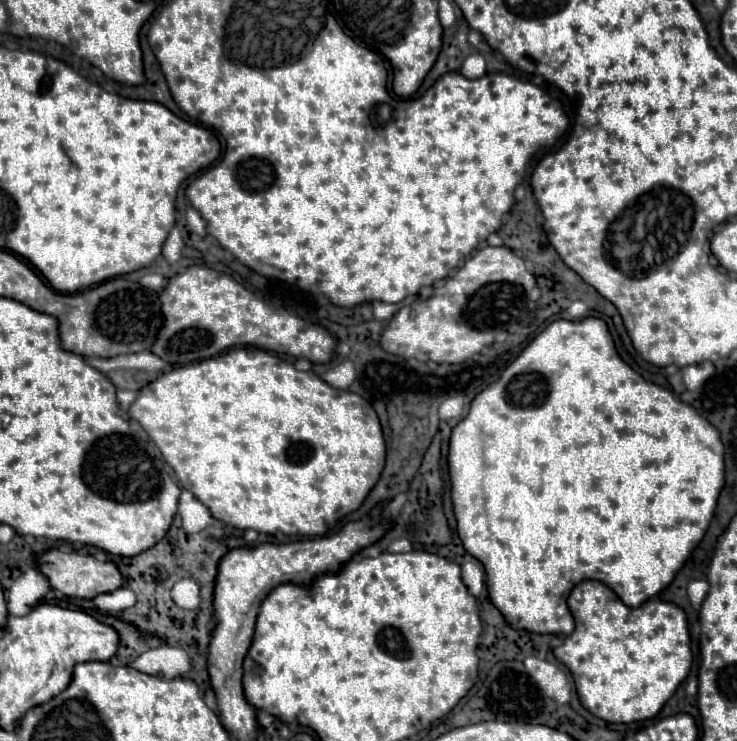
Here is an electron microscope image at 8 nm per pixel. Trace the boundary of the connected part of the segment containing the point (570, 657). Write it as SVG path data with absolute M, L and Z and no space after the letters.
M584 580L576 584L568 596L568 606L572 610L576 630L564 638L562 646L554 648L554 656L558 662L568 666L582 706L594 716L616 724L654 718L676 688L685 681L692 666L688 622L682 608L658 598L652 598L638 608L630 608L598 580Z

